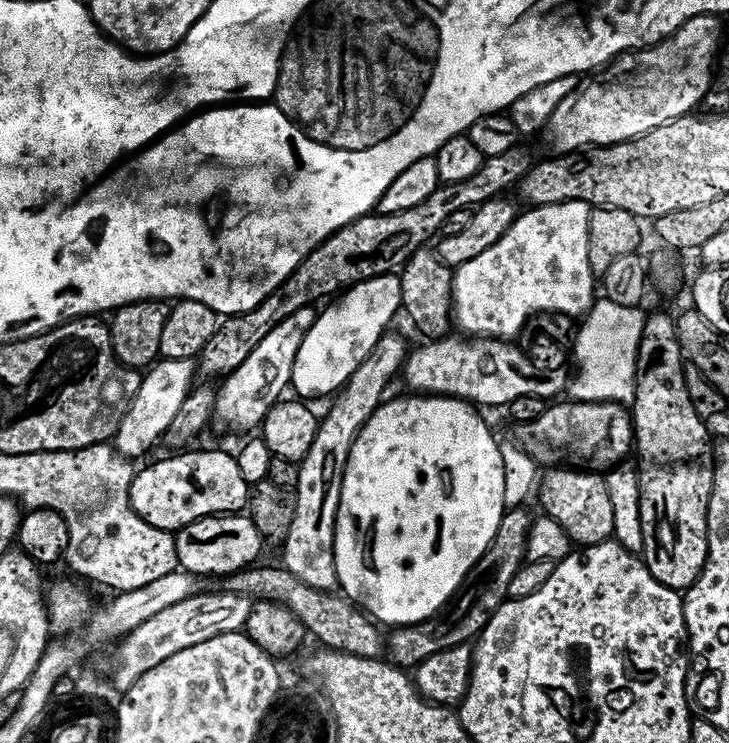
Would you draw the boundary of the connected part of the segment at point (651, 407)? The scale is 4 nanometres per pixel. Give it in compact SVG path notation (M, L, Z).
M648 312L644 321L644 332L640 338L640 344L636 350L636 372L635 372L635 392L630 403L630 415L632 431L634 433L634 456L640 459L638 471L640 473L640 517L642 518L642 538L644 539L644 550L642 553L642 563L644 567L662 582L662 586L670 586L677 590L687 590L695 584L700 577L700 571L704 568L704 563L708 561L708 503L712 493L712 449L713 445L708 444L708 428L706 420L699 416L694 410L694 403L690 400L690 393L687 390L686 378L683 376L684 355L680 353L680 347L676 341L676 326L671 315L664 312Z

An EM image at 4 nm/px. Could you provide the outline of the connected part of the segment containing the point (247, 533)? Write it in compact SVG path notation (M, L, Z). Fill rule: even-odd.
M247 514L207 516L198 522L190 522L190 526L175 533L174 539L177 565L197 578L203 576L226 578L232 573L255 565L261 559L259 556L262 541L252 517Z

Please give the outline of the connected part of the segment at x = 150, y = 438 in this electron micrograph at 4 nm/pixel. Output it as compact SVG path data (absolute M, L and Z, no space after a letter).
M178 358L177 360L157 359L156 363L151 365L141 375L138 390L132 396L132 403L128 406L128 415L120 421L120 429L116 431L114 444L121 453L131 453L131 448L148 448L156 439L163 437L168 431L170 422L174 422L174 414L178 414L178 406L182 406L182 402L187 398L189 392L194 387L194 379L197 375L197 361L195 359L187 360L186 358Z

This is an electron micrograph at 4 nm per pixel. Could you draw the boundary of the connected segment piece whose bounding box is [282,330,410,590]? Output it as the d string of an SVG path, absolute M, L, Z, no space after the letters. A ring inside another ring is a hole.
M385 330L377 344L364 361L358 366L343 384L343 387L335 393L332 405L328 413L316 425L314 442L310 442L310 450L306 450L303 460L298 464L298 482L294 489L296 509L294 510L294 522L290 522L290 530L286 534L282 545L284 551L283 567L290 574L297 576L299 580L310 585L310 587L332 590L337 587L336 563L334 562L334 530L336 529L336 511L340 501L342 490L342 478L346 470L346 462L350 454L350 446L358 434L358 430L368 421L370 414L385 399L384 387L392 380L392 375L401 371L402 365L410 351L407 344L398 333L393 330Z

